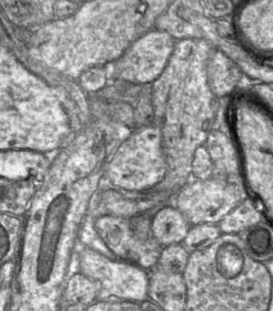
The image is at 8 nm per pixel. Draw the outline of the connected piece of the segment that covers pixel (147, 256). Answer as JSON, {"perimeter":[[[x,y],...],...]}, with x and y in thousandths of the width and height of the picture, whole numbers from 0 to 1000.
{"perimeter":[[[366,691],[348,707],[348,733],[392,794],[443,836],[538,871],[575,862],[593,791],[568,765],[531,775],[502,768],[476,733],[473,704]]]}

